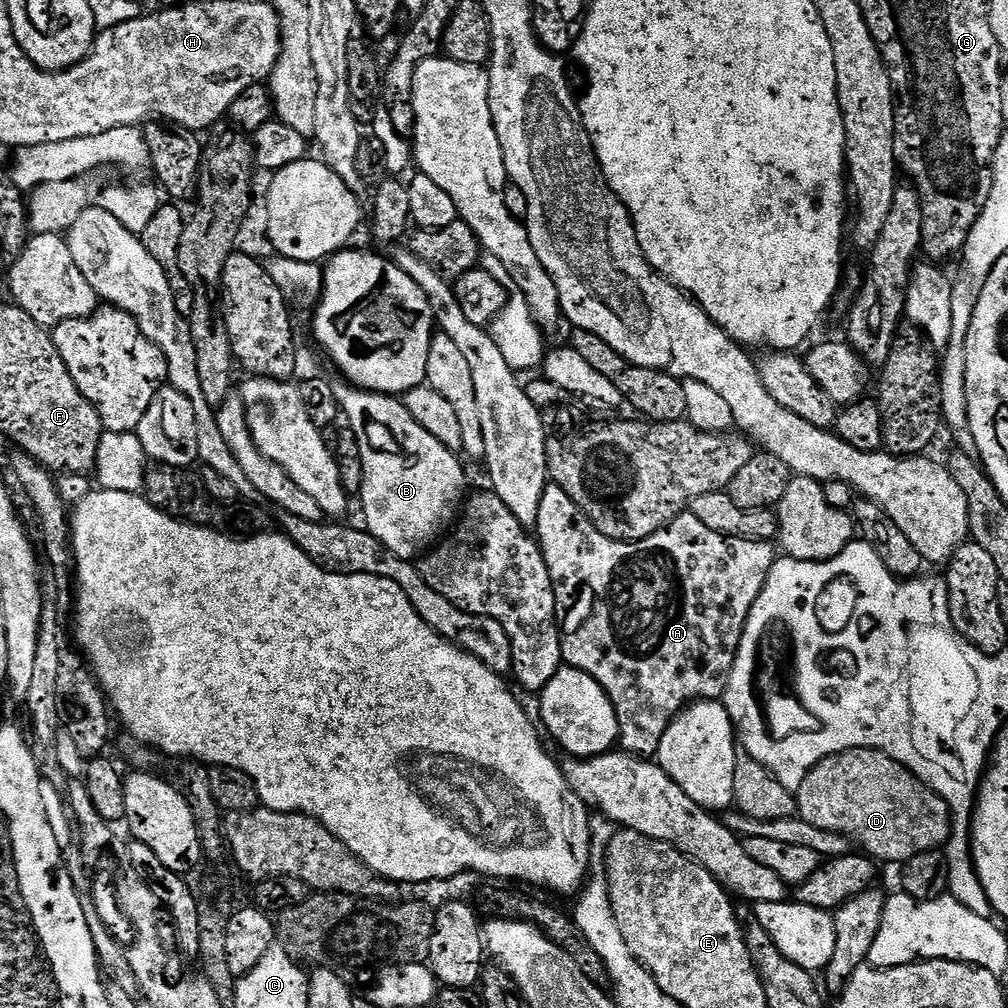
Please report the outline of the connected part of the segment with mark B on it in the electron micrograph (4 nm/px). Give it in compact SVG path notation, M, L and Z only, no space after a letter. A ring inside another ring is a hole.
M347 382L333 383L332 389L340 403L340 411L347 427L352 428L358 438L358 450L362 450L364 481L358 499L364 503L365 522L363 523L366 525L367 532L374 538L378 538L378 542L382 542L386 550L402 557L403 560L419 557L441 535L439 532L443 530L444 524L453 523L458 505L465 499L464 468L460 465L461 457L446 446L442 446L442 442L434 438L434 434L422 430L422 426L414 422L410 410L406 410L404 403L397 397L382 396L378 392L366 392L362 388L353 388Z

